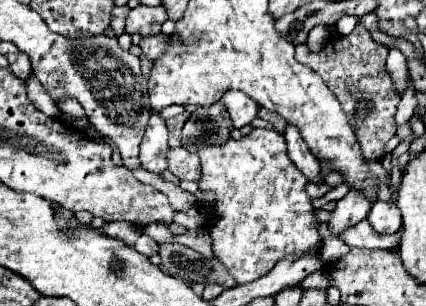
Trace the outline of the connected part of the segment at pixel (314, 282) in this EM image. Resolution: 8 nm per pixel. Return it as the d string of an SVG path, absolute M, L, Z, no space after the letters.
M327 269L311 273L311 277L305 277L301 283L301 289L329 289L329 287L331 287L331 275Z

